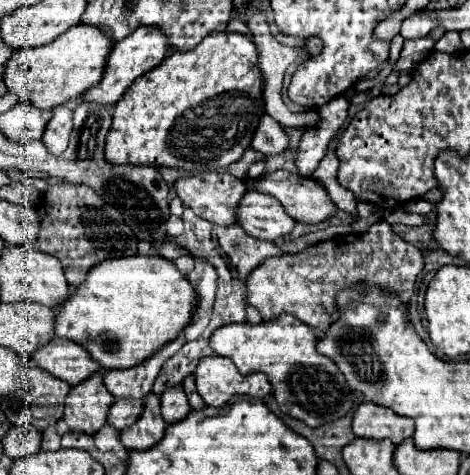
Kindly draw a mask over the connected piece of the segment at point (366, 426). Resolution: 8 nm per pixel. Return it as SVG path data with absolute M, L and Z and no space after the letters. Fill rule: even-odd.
M360 403L352 417L352 431L358 437L390 439L396 445L412 435L412 421L404 415L394 413L388 407L374 403Z

